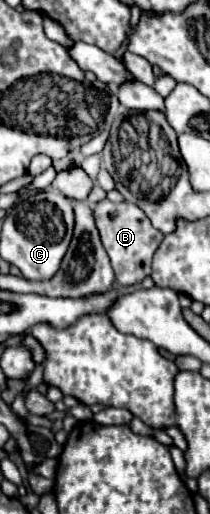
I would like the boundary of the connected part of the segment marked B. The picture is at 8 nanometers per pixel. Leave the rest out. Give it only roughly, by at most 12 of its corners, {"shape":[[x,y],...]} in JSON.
{"shape":[[137,205],[93,207],[121,285],[151,275],[163,233]]}

